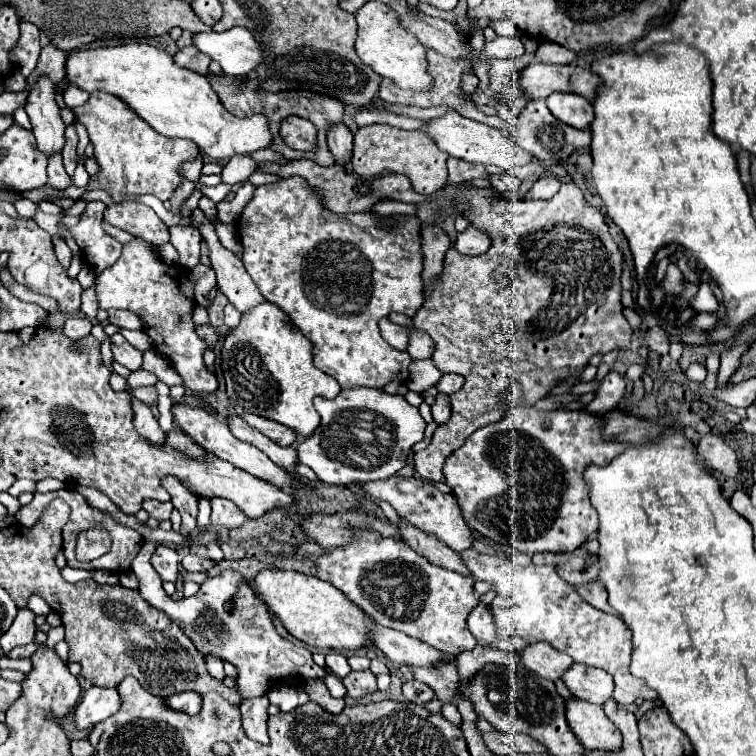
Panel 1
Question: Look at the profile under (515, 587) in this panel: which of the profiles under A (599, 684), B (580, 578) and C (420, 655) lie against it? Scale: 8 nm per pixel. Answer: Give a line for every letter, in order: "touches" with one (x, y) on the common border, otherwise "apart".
A: touches (600, 669)
B: touches (555, 570)
C: apart

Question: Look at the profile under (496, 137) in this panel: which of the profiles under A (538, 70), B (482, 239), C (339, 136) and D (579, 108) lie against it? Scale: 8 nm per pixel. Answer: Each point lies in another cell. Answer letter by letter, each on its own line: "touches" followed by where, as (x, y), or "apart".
A: apart
B: apart
C: apart
D: apart

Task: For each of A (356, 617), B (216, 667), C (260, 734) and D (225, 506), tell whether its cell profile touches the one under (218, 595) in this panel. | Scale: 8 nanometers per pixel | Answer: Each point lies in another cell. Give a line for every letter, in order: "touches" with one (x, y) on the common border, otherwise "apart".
A: touches (259, 600)
B: touches (215, 656)
C: touches (254, 696)
D: apart

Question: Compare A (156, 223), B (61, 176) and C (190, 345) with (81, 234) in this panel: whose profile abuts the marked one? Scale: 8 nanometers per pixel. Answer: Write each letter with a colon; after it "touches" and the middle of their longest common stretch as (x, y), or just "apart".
A: touches (103, 213)
B: apart
C: touches (114, 262)

